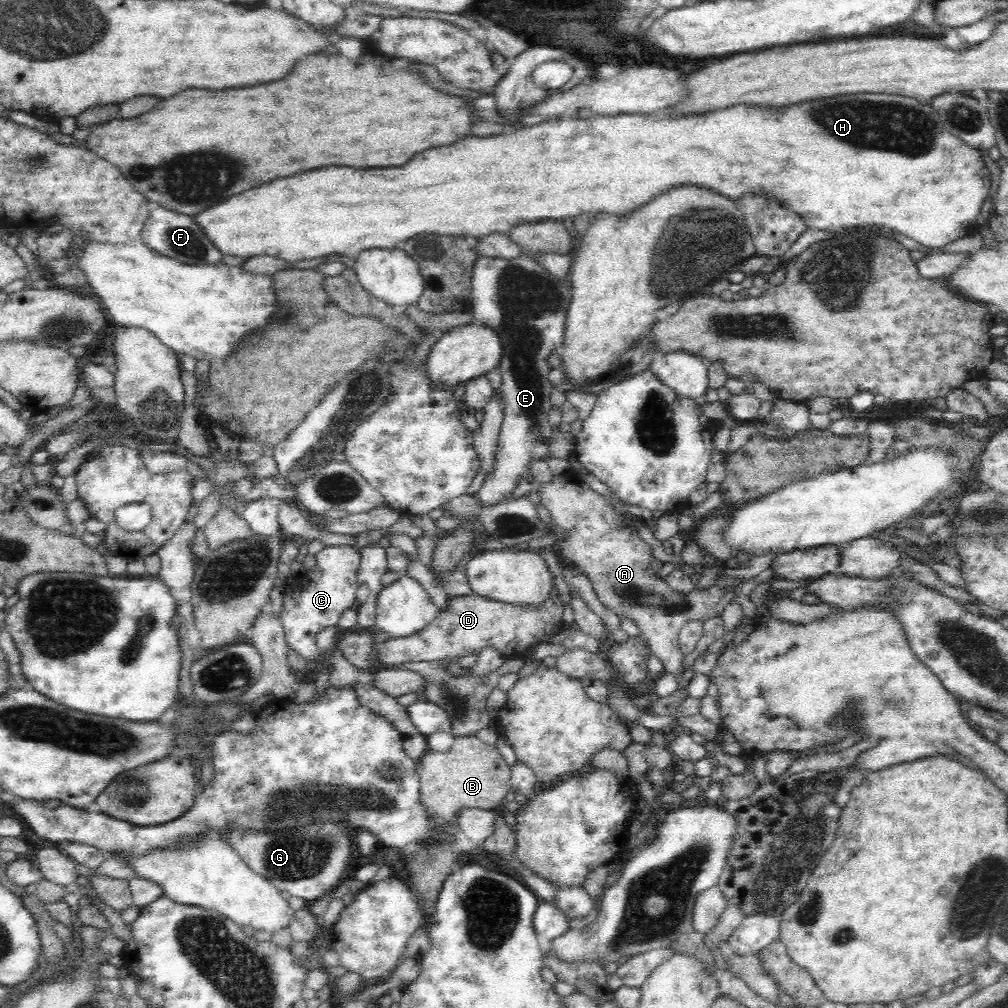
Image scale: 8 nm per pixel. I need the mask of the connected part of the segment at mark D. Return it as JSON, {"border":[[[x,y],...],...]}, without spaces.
{"border":[[[557,588],[540,608],[502,604],[476,594],[448,597],[447,601],[448,606],[440,609],[436,619],[421,632],[375,644],[376,661],[402,667],[406,663],[451,660],[478,654],[486,647],[494,647],[505,659],[524,660],[534,645],[548,643],[564,630],[562,618],[565,606],[558,596]]]}

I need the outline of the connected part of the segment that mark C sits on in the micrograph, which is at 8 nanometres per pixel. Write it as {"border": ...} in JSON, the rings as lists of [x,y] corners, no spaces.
{"border":[[[325,546],[315,555],[316,564],[299,578],[289,577],[284,596],[281,622],[287,646],[303,660],[319,668],[327,664],[328,652],[324,654],[316,647],[317,635],[339,622],[339,616],[347,607],[355,606],[358,589],[358,568],[361,553],[356,546]]]}

